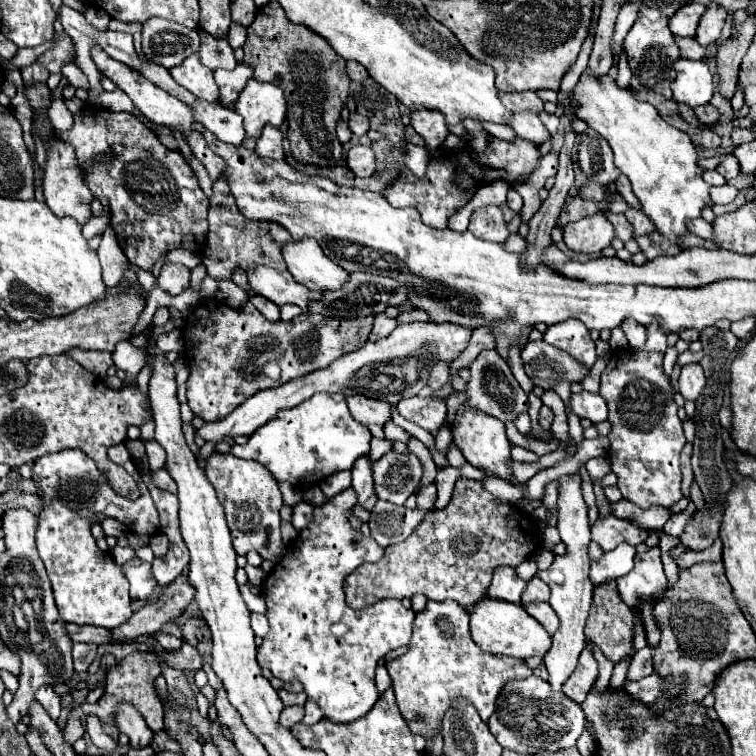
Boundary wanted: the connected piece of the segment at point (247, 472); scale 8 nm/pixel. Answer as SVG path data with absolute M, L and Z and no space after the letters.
M212 454L208 458L206 476L214 486L218 500L222 502L236 554L244 556L250 550L256 550L264 560L278 562L286 550L280 538L278 514L284 502L274 476L254 460L242 460L228 454Z

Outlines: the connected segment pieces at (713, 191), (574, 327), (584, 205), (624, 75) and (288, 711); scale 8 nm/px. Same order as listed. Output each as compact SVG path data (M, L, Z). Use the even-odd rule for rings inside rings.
M724 184L724 186L712 186L710 188L710 198L714 204L730 204L736 198L738 190L732 184Z
M566 320L550 326L544 332L544 342L566 350L574 360L586 364L586 368L592 368L598 358L594 340L590 338L590 330L578 320Z
M580 194L578 196L572 196L566 200L566 204L562 206L562 212L558 216L558 226L566 226L568 222L576 222L580 218L586 218L586 216L592 216L592 214L598 214L598 212L604 212L608 208L608 200L604 202L594 202L594 200L586 200L582 198Z
M623 51L620 55L619 63L618 63L618 76L616 78L616 83L619 88L628 88L630 78L632 77L632 71L630 70L630 66L628 64L626 53Z
M288 706L280 716L280 724L286 728L292 728L292 724L302 722L302 718L304 718L304 706Z

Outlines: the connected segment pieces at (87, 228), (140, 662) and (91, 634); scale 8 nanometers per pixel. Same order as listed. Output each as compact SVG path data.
M104 208L104 212L100 216L93 216L90 220L82 227L83 236L90 240L96 235L101 235L104 230L110 224L110 217L108 208Z
M134 652L134 654L128 654L122 664L114 670L108 672L108 680L106 680L106 692L104 696L96 702L96 704L82 704L82 712L88 716L88 714L96 714L102 722L108 722L112 726L116 726L116 706L120 702L130 702L134 704L140 714L144 716L146 724L154 730L154 732L160 732L164 728L164 708L162 708L162 702L158 700L158 694L154 690L154 678L160 676L160 662L158 662L158 656L154 652Z
M66 626L72 642L90 642L90 644L108 644L112 640L112 632L108 628L98 628L98 626Z

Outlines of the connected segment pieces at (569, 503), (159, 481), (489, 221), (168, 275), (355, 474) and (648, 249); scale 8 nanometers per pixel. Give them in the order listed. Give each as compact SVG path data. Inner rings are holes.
M570 474L558 478L558 532L560 540L566 544L566 554L556 556L552 566L544 572L538 572L538 576L550 586L550 606L560 618L560 628L552 636L552 648L544 658L544 664L548 668L548 682L552 690L562 690L564 680L574 672L578 664L578 656L584 648L586 636L584 636L584 624L588 618L590 602L592 602L592 582L590 582L590 556L588 556L588 544L590 544L590 522L588 522L588 508L580 492L580 474Z
M166 468L152 472L152 480L154 480L154 484L156 484L158 488L162 488L162 490L166 490L166 492L176 494L176 484L174 484L172 476L166 472Z
M494 205L474 210L472 216L470 216L468 230L476 238L498 242L498 244L506 242L506 238L510 236L510 232L506 230L506 222L504 222L504 216L502 216L500 208Z
M164 264L158 276L158 286L170 296L178 296L190 286L190 270L182 264Z
M362 456L362 460L356 460L352 468L352 486L358 494L358 504L362 504L366 510L372 510L378 496L374 496L374 478L370 476L370 460L368 456Z
M660 232L640 236L636 242L648 260L654 260L658 256L674 256L680 252L680 248L674 248L674 244L670 244L670 240L666 240Z

